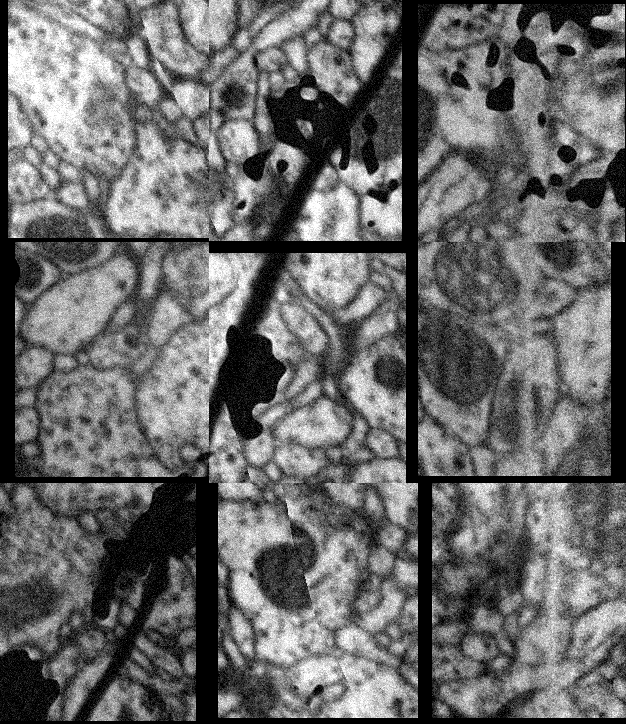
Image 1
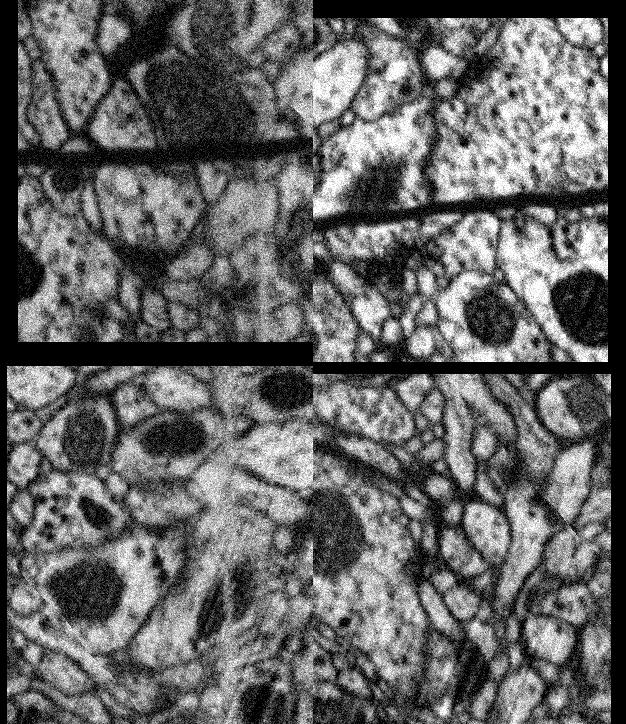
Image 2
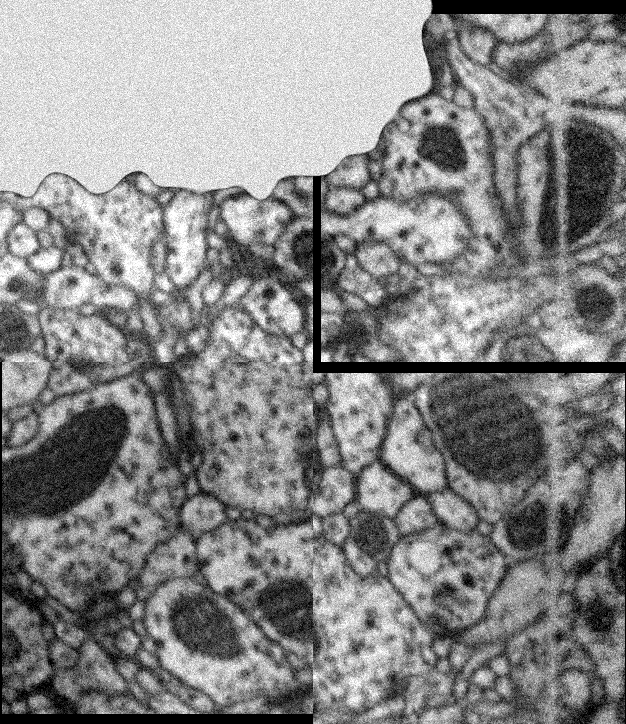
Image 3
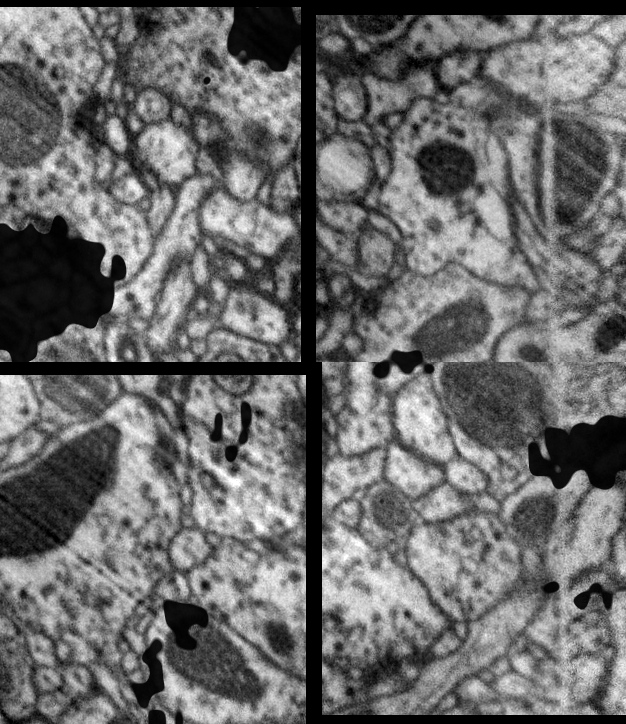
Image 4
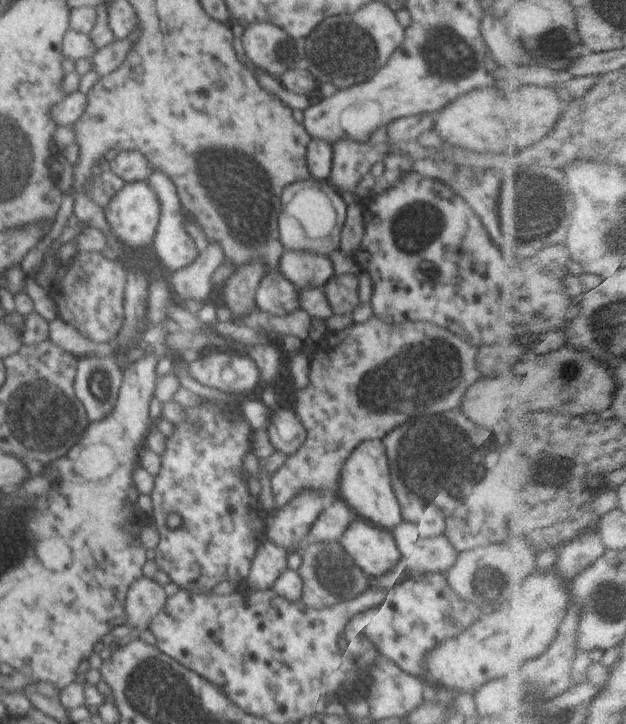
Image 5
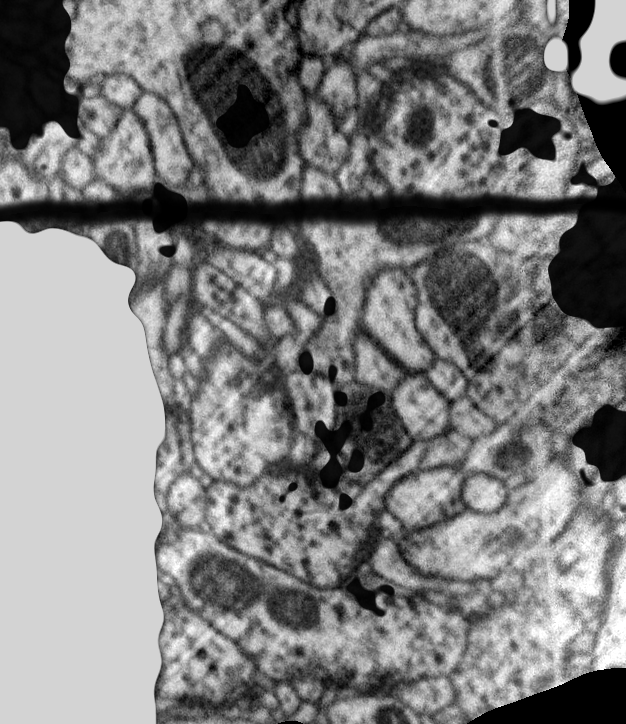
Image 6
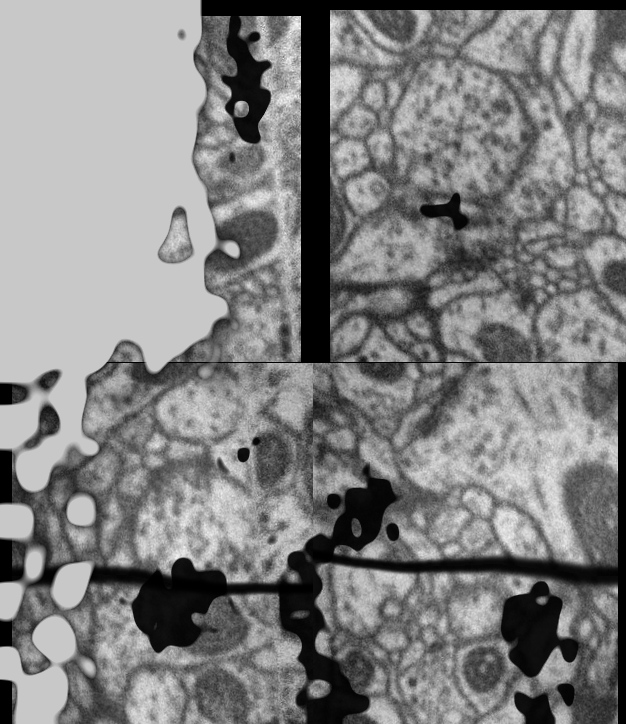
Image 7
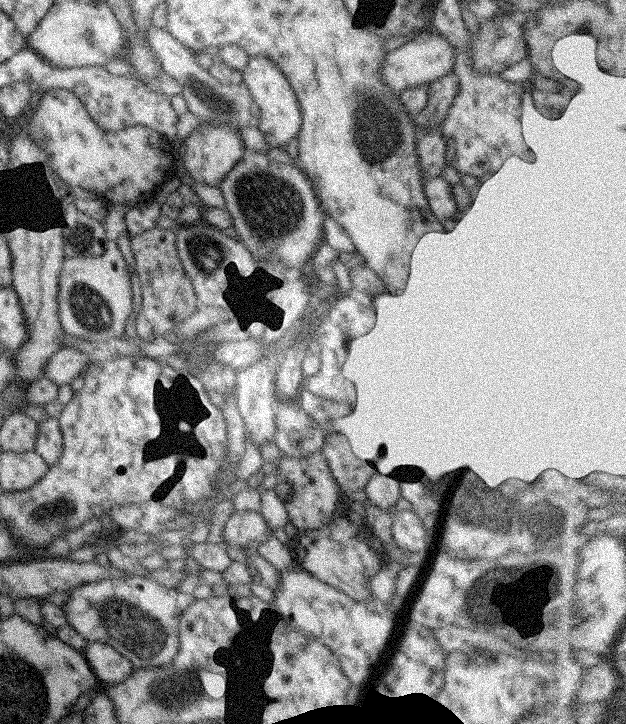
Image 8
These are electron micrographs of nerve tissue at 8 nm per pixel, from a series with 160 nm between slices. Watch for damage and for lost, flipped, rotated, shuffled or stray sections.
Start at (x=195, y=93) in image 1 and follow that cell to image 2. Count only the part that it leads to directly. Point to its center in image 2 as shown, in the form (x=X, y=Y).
(x=462, y=603)

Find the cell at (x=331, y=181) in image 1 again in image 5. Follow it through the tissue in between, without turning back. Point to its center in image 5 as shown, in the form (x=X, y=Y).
(x=342, y=292)

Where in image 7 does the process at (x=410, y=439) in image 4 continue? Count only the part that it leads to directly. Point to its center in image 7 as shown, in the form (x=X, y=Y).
(x=156, y=701)

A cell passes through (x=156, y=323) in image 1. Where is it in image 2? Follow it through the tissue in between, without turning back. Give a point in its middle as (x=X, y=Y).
(x=438, y=64)

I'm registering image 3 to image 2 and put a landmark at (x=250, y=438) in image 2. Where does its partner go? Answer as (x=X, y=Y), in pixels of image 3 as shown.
(x=583, y=60)

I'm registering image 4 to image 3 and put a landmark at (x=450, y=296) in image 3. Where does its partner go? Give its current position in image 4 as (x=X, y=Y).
(x=440, y=295)

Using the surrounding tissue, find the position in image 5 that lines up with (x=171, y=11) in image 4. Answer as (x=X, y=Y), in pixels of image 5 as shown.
(x=152, y=57)

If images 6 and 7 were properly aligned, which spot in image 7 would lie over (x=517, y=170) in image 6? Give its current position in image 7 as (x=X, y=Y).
(x=271, y=564)

